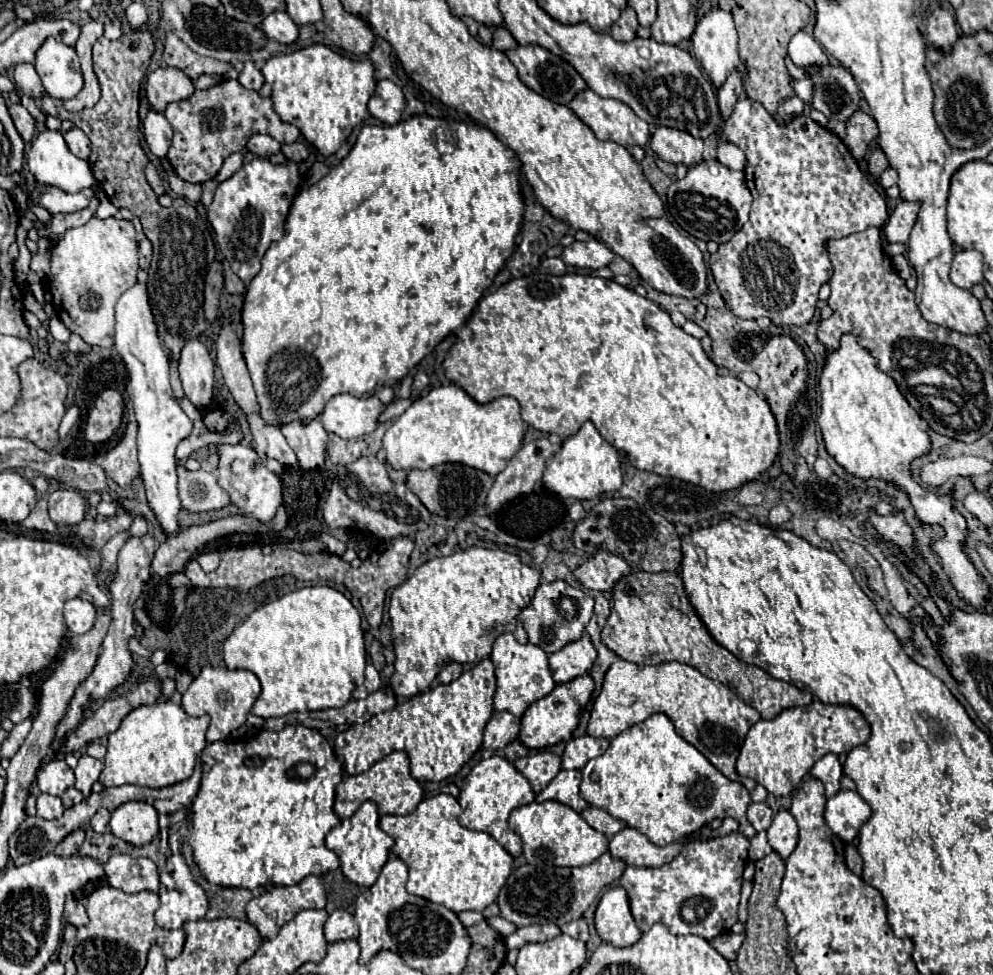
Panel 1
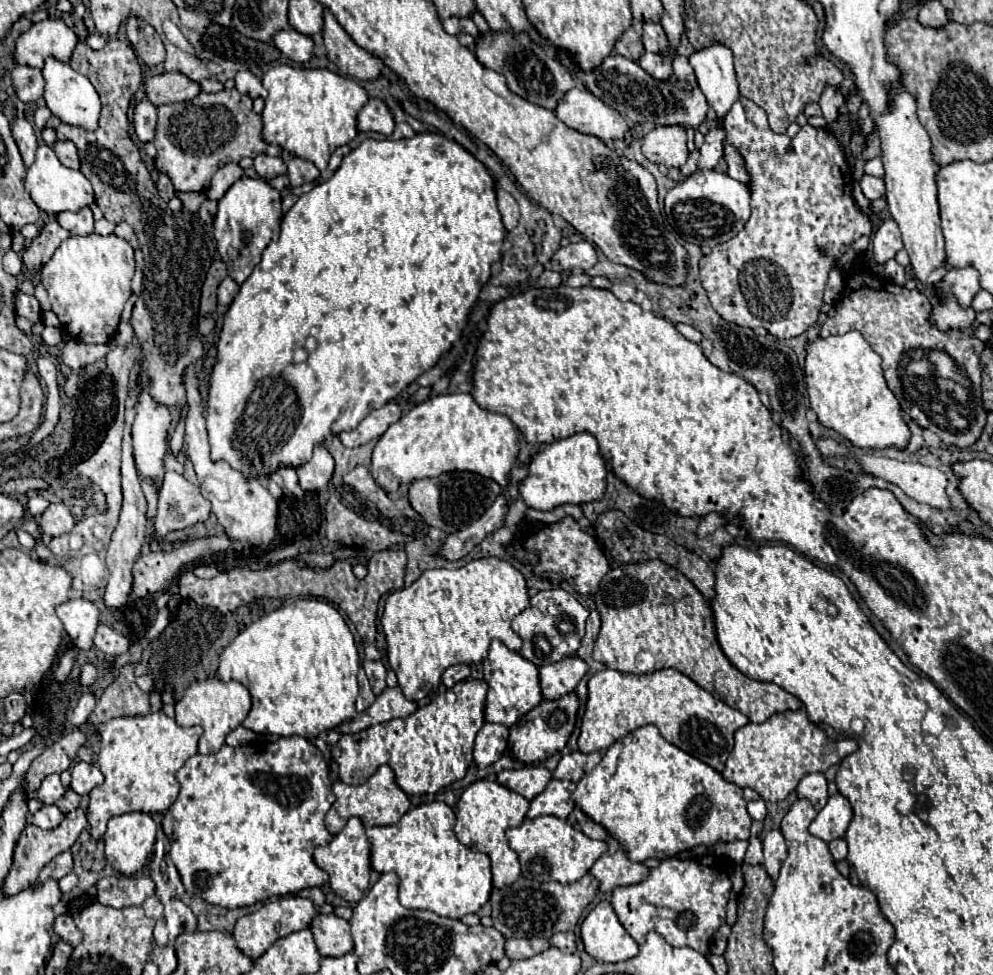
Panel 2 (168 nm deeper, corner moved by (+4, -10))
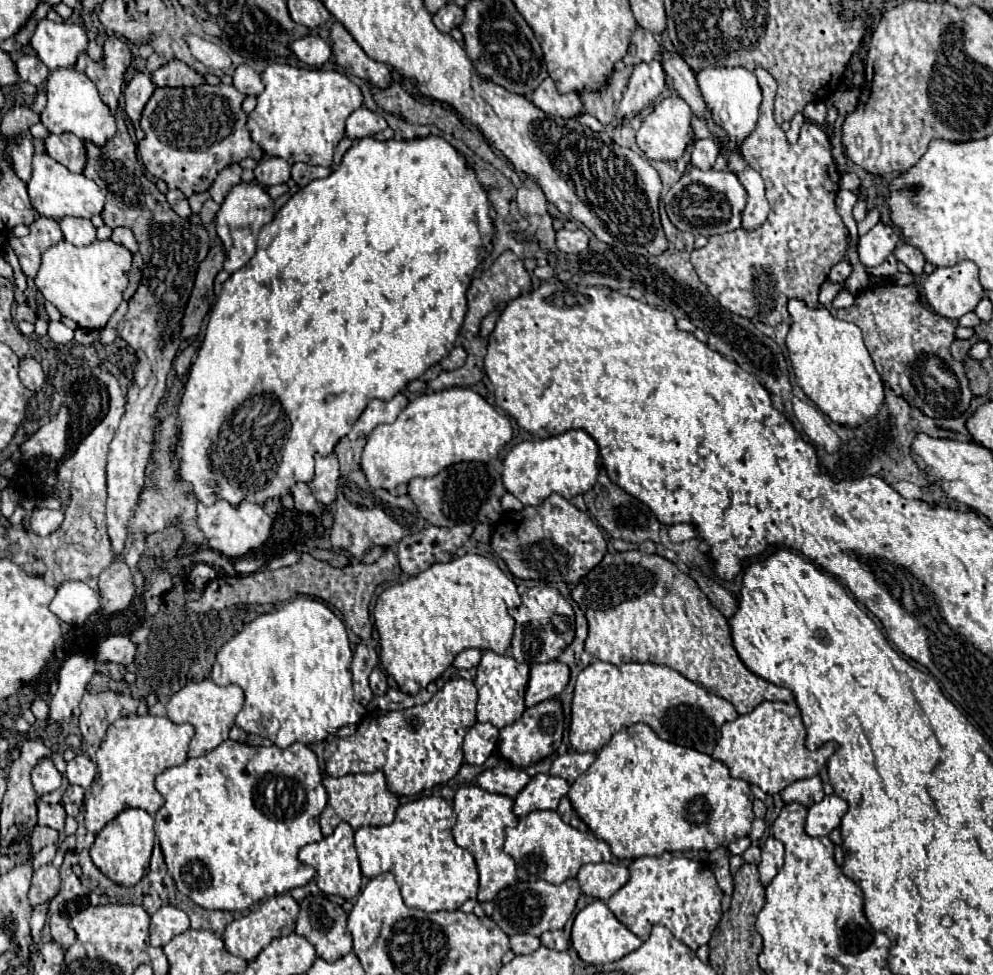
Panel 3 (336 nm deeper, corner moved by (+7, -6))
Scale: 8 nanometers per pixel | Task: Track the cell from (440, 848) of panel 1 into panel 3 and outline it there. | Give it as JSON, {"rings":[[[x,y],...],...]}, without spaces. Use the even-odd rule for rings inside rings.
{"rings":[[[422,797],[400,805],[394,823],[360,827],[356,831],[354,841],[362,873],[366,877],[376,877],[380,871],[390,871],[396,877],[406,907],[422,909],[426,913],[456,911],[464,901],[476,901],[478,867],[470,851],[454,843],[454,823],[454,809],[442,797]]]}

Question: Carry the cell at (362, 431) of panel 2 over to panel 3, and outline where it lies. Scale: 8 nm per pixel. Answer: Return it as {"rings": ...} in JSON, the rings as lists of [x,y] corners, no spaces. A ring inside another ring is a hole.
{"rings":[[[398,393],[394,395],[390,401],[382,401],[382,399],[372,399],[366,407],[366,411],[360,415],[360,419],[354,423],[352,431],[348,433],[348,439],[358,439],[360,435],[370,435],[374,431],[374,427],[378,427],[380,423],[392,423],[398,413],[406,407],[408,399]]]}

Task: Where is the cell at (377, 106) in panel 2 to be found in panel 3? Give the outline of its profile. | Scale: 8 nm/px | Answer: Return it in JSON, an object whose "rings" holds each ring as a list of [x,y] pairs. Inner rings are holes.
{"rings":[[[360,107],[358,111],[354,111],[348,121],[346,121],[346,135],[350,139],[362,139],[362,137],[370,137],[378,131],[384,131],[388,127],[388,123],[384,121],[382,115],[370,111],[368,107]]]}

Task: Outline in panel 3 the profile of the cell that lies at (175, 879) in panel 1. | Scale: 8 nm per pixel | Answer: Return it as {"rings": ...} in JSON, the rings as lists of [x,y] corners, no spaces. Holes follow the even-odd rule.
{"rings":[[[172,905],[160,907],[150,920],[150,944],[154,947],[162,947],[174,937],[190,929],[188,915]]]}

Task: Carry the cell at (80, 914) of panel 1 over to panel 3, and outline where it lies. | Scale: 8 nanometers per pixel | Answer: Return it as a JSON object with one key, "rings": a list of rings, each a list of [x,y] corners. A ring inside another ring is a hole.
{"rings":[[[52,915],[50,917],[50,929],[52,929],[52,939],[64,947],[70,947],[76,941],[76,933],[70,927],[68,919],[64,919],[62,915]]]}

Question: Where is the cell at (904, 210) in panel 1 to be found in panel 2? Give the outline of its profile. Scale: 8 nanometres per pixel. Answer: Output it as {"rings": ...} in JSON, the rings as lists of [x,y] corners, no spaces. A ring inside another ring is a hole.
{"rings":[[[885,219],[881,223],[881,227],[873,233],[871,243],[873,243],[873,259],[877,263],[885,263],[885,261],[893,259],[895,253],[903,249],[901,231],[899,231],[897,223],[893,219]]]}

